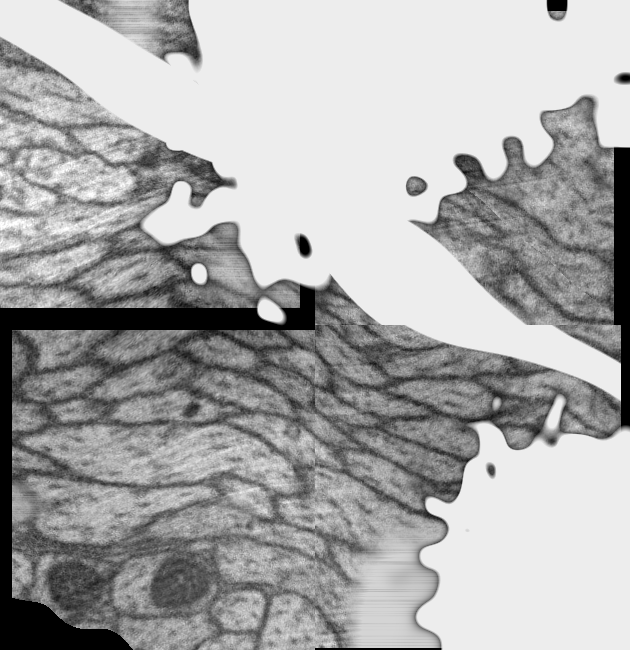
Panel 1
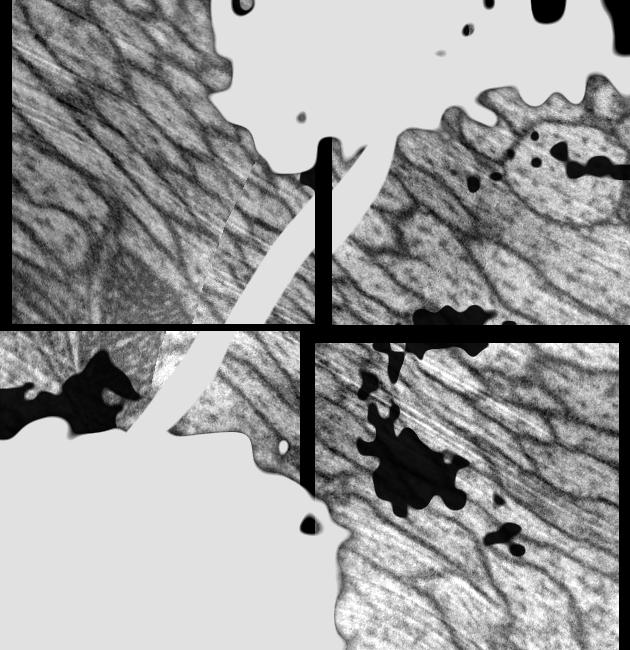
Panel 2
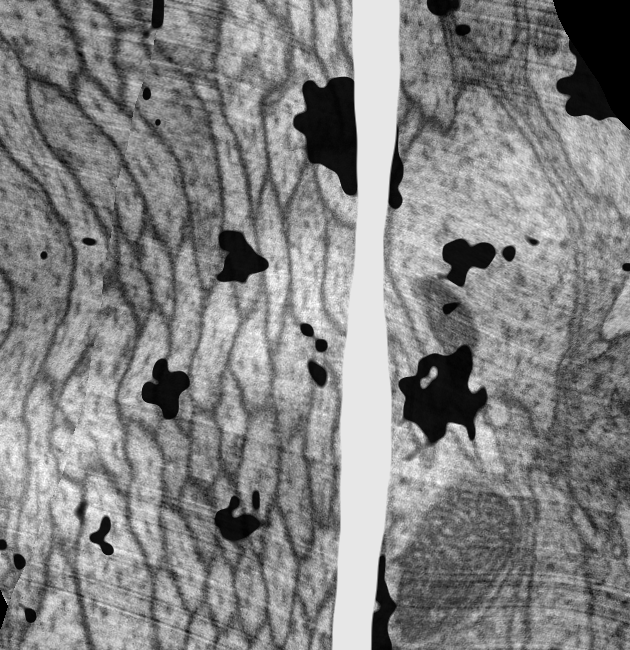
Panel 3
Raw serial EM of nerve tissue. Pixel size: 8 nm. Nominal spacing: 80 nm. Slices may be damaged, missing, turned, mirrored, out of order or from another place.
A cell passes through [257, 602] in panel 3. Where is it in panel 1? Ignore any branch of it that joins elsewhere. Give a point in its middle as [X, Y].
[205, 295]

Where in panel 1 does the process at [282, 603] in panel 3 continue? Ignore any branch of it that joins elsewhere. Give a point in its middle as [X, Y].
[235, 271]

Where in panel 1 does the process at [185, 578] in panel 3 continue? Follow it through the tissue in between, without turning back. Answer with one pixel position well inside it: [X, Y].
[252, 395]

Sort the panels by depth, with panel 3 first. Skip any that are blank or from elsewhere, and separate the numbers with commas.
3, 2, 1

